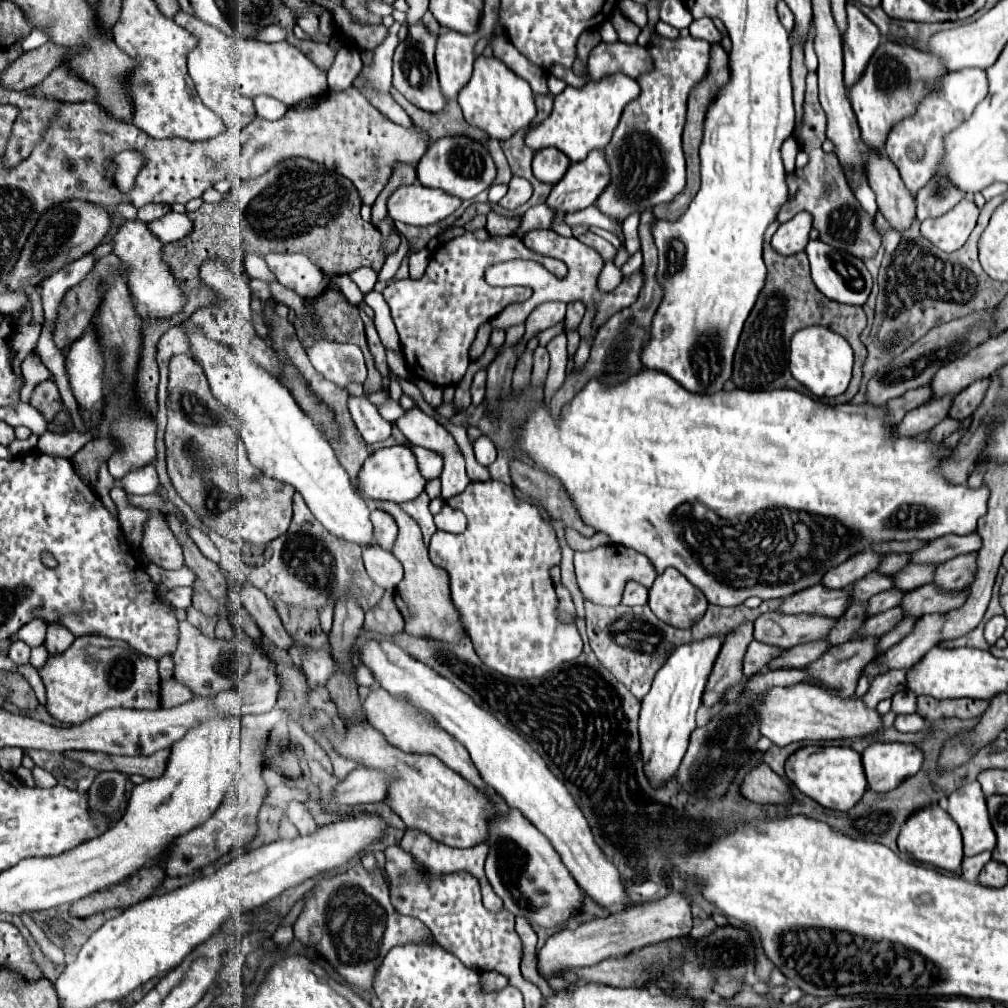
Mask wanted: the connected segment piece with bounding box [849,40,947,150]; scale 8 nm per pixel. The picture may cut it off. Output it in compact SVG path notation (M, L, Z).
M881 42L879 48L873 52L865 72L851 88L849 98L853 104L853 112L857 116L861 138L869 148L881 150L885 144L885 138L891 130L891 126L915 112L915 106L923 94L929 94L929 90L935 86L939 74L945 74L945 66L939 66L931 54L925 54L925 50L917 50L911 46L899 46L897 42Z

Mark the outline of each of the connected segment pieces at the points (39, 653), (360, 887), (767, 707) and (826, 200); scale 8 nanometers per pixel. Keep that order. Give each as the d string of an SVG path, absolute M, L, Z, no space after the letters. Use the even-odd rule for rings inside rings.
M41 644L41 646L35 646L33 650L31 650L31 664L37 668L37 666L41 666L45 660L47 660L47 656L49 656L49 652L47 652L47 648L45 648L45 644Z
M361 862L351 866L347 872L325 874L319 878L319 882L309 890L293 930L295 938L325 956L349 984L365 990L371 986L375 966L379 966L391 946L431 938L431 932L423 922L395 912L389 902L389 886L383 878L381 866L377 864L377 868L369 872Z
M813 684L793 686L771 686L757 694L755 718L759 732L777 746L787 746L799 740L837 740L867 736L881 730L881 716L877 710L867 710L863 702L855 698L839 698Z
M817 74L807 76L807 90L805 90L805 104L803 104L803 124L797 130L797 144L807 152L809 162L805 168L795 170L791 176L787 176L789 192L795 194L793 200L785 202L777 220L787 222L791 220L797 212L811 212L813 216L813 226L819 230L819 238L839 250L845 250L861 260L873 258L881 246L881 232L875 226L875 218L871 218L859 200L853 196L841 164L835 154L827 154L821 150L821 144L825 142L825 130L827 130L827 116L825 110L819 104L819 94L817 94Z

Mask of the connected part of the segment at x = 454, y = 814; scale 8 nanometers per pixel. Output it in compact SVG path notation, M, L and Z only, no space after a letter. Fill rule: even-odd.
M369 720L351 726L329 724L321 728L321 734L333 744L339 756L353 760L357 766L381 770L389 776L385 802L397 816L401 816L407 828L421 830L433 840L453 848L471 848L487 840L487 822L495 814L487 796L463 780L455 770L445 766L437 756L407 754L399 750L389 744L387 738L369 724Z

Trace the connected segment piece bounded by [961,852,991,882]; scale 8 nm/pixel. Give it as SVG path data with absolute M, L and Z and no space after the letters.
M981 852L977 856L971 856L971 858L965 858L963 860L963 878L969 880L969 882L975 882L979 872L983 870L983 866L991 860L991 852Z

